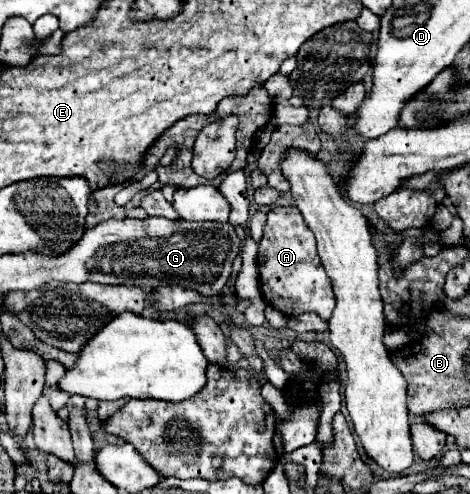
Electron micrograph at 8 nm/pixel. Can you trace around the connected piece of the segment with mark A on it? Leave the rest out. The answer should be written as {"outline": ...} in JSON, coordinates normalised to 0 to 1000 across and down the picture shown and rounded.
{"outline":[[[591,417],[570,429],[562,482],[549,494],[549,547],[562,607],[574,619],[609,640],[668,632],[685,648],[702,648],[715,615],[706,575],[681,534],[668,474],[630,417]]]}

